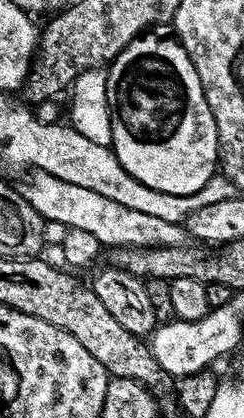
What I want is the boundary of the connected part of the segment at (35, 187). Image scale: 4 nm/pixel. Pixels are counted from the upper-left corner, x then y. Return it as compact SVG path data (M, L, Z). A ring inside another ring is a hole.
M34 170L26 187L20 193L41 214L46 221L59 221L66 229L84 229L87 233L95 233L95 237L106 248L115 247L180 247L187 236L181 223L163 221L159 217L150 217L147 213L139 213L139 209L127 209L127 205L119 205L119 201L111 201L103 197L103 193L95 193L92 189L83 189L83 185L71 185L71 181L63 181L59 177L51 177L51 173Z

